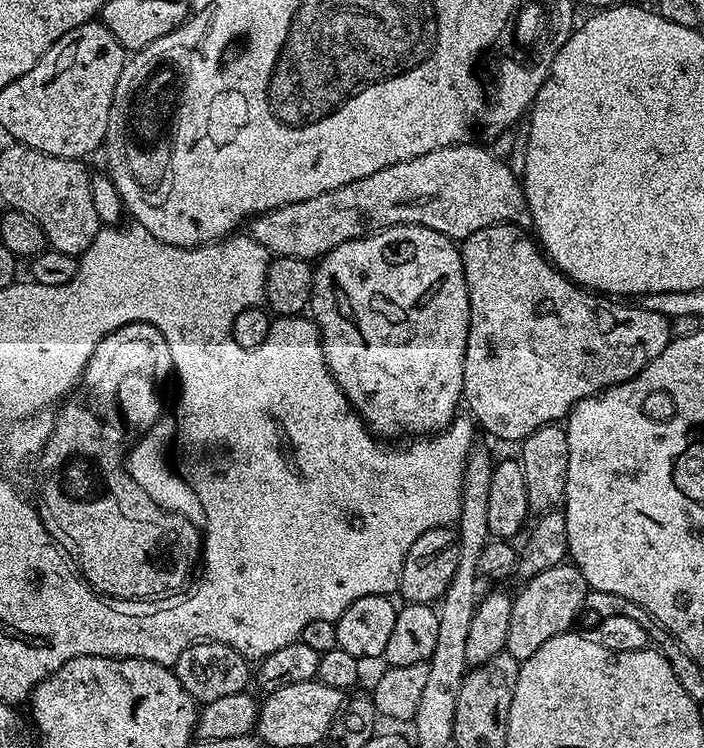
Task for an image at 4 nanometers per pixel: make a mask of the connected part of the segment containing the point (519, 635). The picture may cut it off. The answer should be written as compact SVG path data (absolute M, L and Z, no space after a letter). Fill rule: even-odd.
M571 562L542 570L534 579L523 585L520 593L515 593L510 614L510 634L506 634L507 652L518 661L529 660L550 638L569 631L576 620L576 615L584 608L584 599L590 591L586 578Z

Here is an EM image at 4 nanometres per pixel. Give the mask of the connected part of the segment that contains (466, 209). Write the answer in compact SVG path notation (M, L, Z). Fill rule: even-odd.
M473 142L430 150L430 154L398 162L386 170L378 170L378 174L366 174L366 178L358 178L358 182L318 194L318 198L306 198L306 202L294 202L264 212L251 221L250 235L266 246L273 257L285 256L316 262L330 250L342 246L342 242L360 240L374 232L381 232L383 228L393 228L399 224L421 224L430 230L438 230L438 234L449 236L451 240L463 242L470 234L474 234L474 230L495 224L515 224L525 230L531 229L532 215L528 213L528 199L524 196L521 177L513 174L507 159Z

